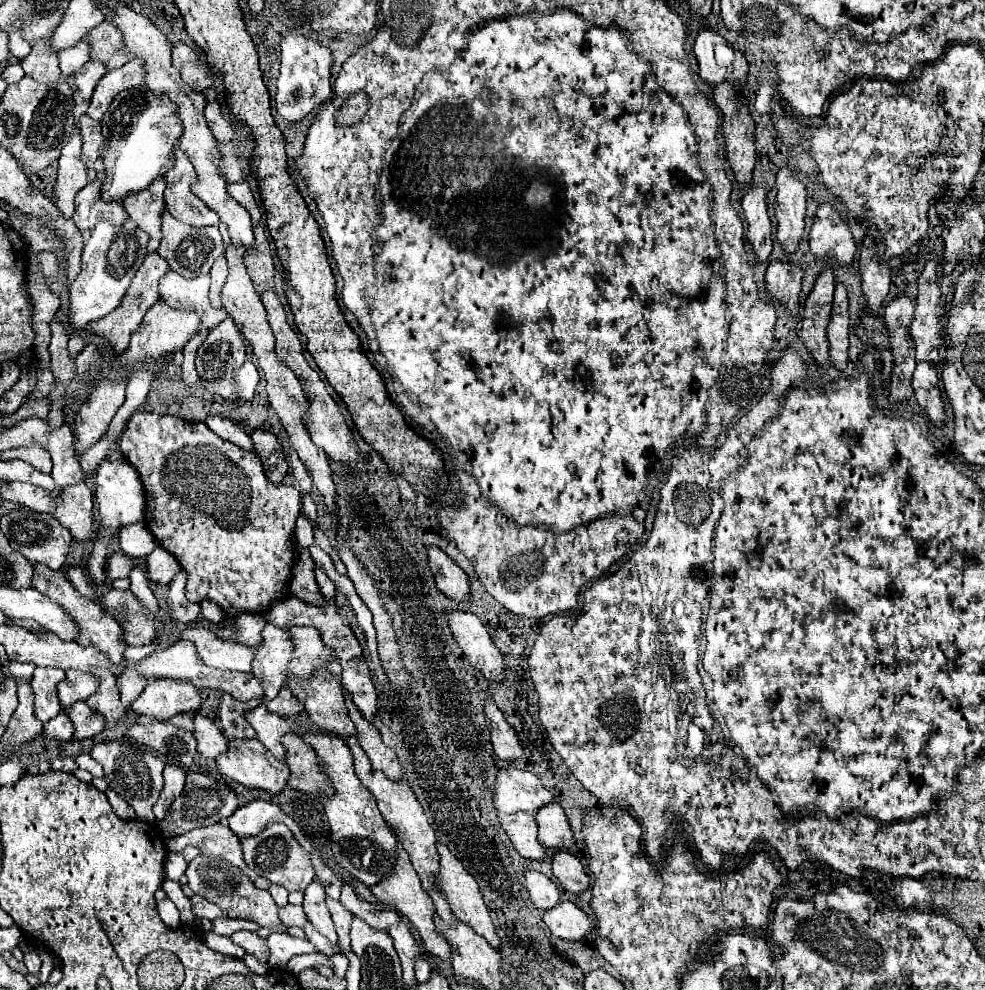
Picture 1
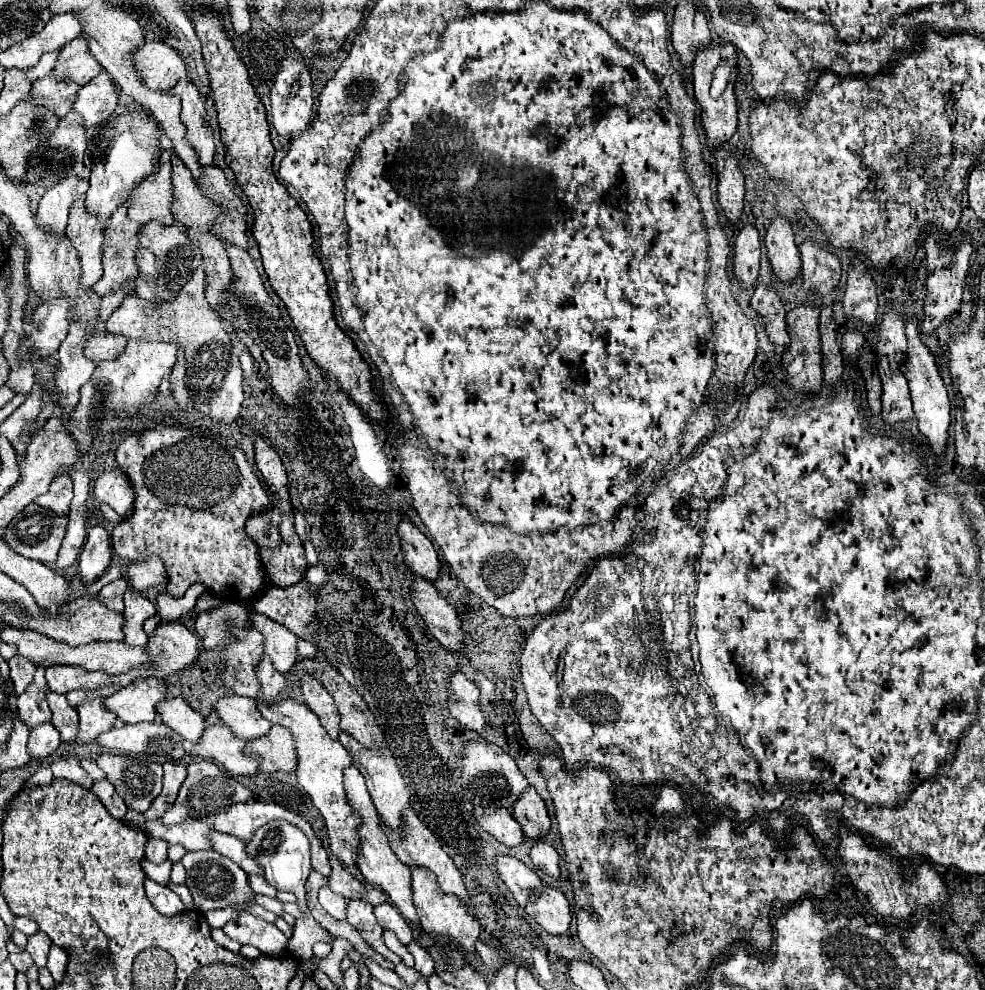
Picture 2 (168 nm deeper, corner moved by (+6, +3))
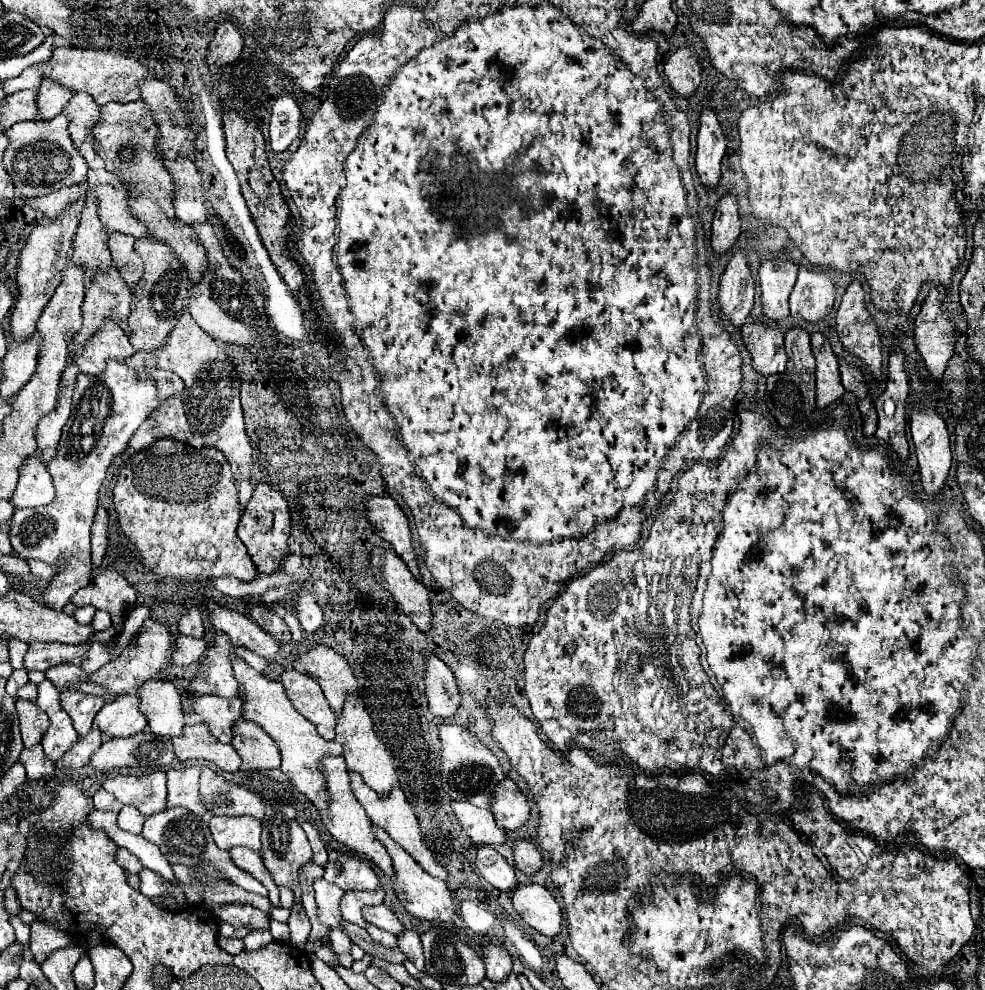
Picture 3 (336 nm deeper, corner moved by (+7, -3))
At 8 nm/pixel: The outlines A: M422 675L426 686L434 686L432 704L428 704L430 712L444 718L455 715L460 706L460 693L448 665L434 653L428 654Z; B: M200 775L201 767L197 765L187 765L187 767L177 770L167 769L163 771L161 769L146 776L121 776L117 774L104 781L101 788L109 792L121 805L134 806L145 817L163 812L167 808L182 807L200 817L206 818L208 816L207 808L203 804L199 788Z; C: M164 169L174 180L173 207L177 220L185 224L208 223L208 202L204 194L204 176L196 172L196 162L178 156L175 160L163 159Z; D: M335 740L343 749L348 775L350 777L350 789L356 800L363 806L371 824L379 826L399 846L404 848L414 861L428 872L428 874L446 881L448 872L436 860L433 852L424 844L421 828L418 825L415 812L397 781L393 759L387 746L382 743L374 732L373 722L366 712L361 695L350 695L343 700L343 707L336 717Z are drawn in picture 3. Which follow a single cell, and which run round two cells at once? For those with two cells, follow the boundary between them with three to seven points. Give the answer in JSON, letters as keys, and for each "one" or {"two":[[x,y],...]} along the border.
{"A":"one","B":{"two":[[165,771],[166,789],[167,807]]},"C":"one","D":{"two":[[348,769],[354,770],[373,790],[381,794],[385,794],[397,781]]}}

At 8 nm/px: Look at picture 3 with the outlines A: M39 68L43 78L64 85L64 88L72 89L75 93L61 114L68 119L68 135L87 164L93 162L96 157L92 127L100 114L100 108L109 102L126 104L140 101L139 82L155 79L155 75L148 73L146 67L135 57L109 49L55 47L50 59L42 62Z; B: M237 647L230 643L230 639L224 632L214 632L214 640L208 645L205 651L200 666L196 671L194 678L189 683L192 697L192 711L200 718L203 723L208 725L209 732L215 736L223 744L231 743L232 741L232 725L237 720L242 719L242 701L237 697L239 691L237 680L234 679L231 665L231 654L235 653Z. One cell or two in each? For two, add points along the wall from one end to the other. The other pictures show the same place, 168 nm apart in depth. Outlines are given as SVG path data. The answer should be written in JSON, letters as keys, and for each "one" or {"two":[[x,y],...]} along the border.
{"A":{"two":[[74,92],[86,92],[101,106]]},"B":{"two":[[193,695],[212,694],[222,697],[236,697]]}}

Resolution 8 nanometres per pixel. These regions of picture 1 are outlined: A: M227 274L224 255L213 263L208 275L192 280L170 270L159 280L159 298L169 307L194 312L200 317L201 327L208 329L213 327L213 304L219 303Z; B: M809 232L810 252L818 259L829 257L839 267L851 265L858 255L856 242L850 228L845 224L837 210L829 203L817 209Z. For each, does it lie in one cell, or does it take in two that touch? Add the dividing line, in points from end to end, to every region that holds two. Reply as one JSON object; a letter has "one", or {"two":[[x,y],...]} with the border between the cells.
{"A":{"two":[[209,274],[207,295],[213,303]]},"B":"one"}

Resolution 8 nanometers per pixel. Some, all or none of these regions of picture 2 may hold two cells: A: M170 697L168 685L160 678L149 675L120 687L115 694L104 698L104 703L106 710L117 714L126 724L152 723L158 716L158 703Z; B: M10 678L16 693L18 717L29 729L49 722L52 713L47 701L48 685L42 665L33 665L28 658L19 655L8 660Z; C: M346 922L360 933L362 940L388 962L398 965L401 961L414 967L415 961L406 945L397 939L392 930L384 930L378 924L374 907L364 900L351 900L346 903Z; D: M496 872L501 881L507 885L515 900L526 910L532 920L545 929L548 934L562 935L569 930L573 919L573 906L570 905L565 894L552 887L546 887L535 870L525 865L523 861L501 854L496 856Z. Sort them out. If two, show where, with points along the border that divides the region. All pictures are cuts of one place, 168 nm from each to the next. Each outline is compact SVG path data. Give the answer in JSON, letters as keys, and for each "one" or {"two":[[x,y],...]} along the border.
{"A":"one","B":{"two":[[36,667],[30,682],[21,693],[16,695]]},"C":{"two":[[384,930],[382,932],[384,945],[402,960]]},"D":{"two":[[545,887],[542,887],[524,907]]}}

